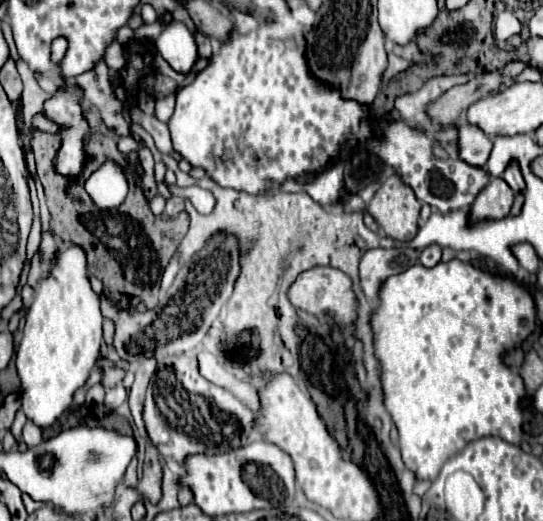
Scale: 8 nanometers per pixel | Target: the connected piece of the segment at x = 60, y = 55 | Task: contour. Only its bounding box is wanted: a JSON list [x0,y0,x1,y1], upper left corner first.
[51,36,67,64]

